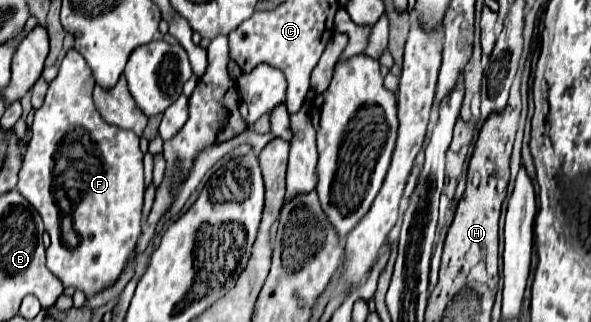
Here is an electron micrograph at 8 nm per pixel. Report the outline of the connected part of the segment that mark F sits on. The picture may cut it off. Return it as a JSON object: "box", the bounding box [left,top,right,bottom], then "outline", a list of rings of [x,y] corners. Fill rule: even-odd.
{"box":[16,49,144,297],"outline":[[[68,49],[64,59],[59,67],[58,75],[56,79],[50,83],[48,87],[48,93],[46,93],[46,99],[42,103],[40,109],[36,109],[34,113],[34,123],[32,123],[32,139],[30,143],[26,145],[26,155],[24,155],[24,161],[22,161],[22,167],[20,167],[20,173],[18,173],[18,185],[16,189],[34,205],[34,209],[42,215],[42,221],[44,221],[44,229],[48,231],[50,235],[50,247],[46,249],[46,267],[62,281],[64,287],[74,287],[74,289],[80,289],[84,291],[88,297],[110,287],[122,273],[128,257],[132,255],[134,247],[136,247],[136,241],[140,237],[140,215],[142,215],[142,201],[144,201],[144,169],[142,169],[142,151],[138,147],[138,137],[134,131],[128,131],[128,129],[122,129],[122,127],[116,127],[116,125],[110,125],[102,119],[102,115],[98,113],[98,109],[94,107],[94,101],[92,101],[92,89],[94,89],[94,77],[92,77],[92,71],[88,67],[84,57],[72,49]]]}

